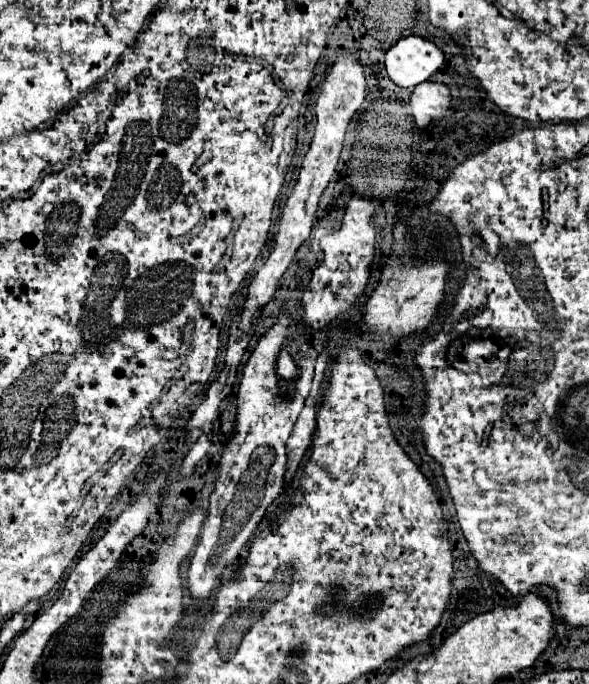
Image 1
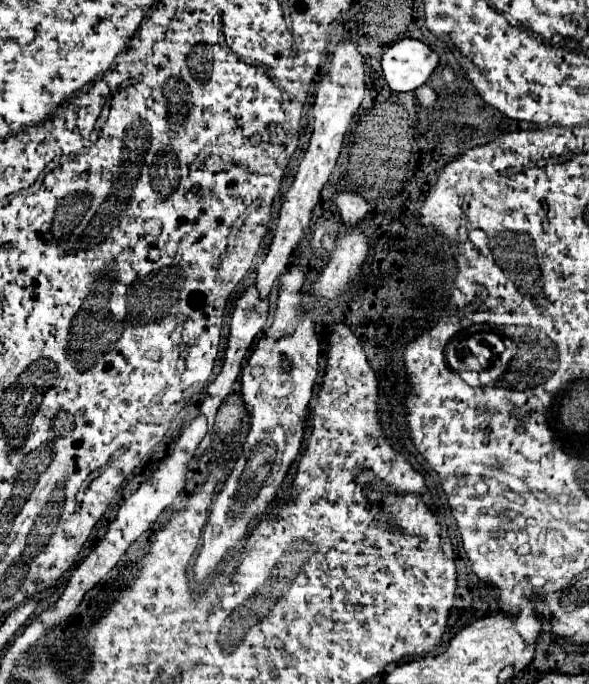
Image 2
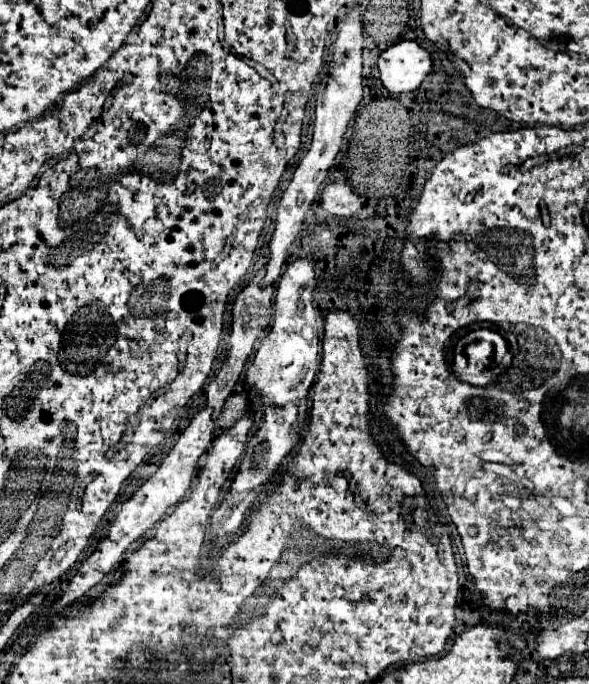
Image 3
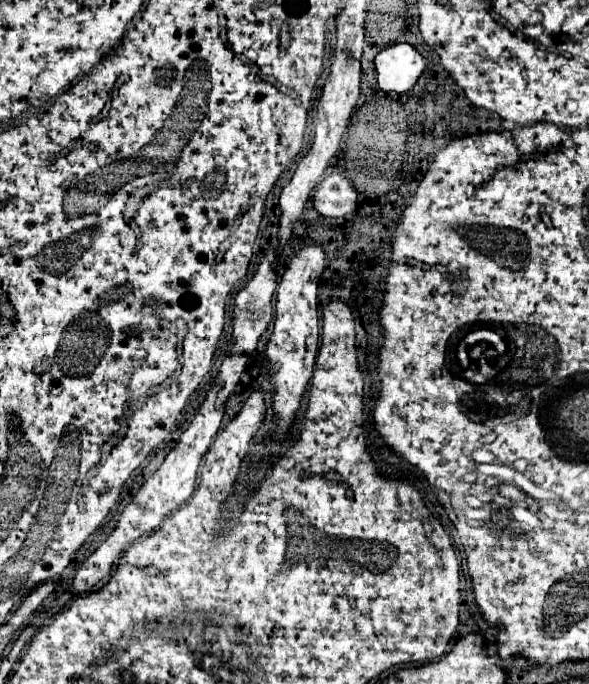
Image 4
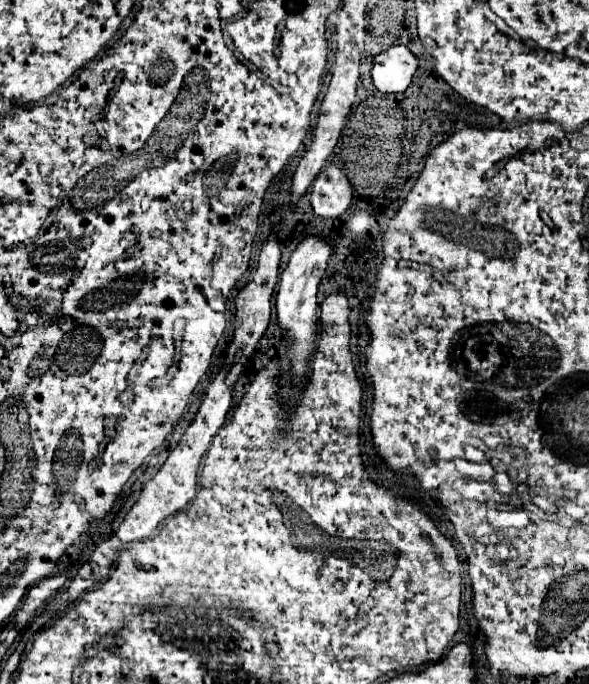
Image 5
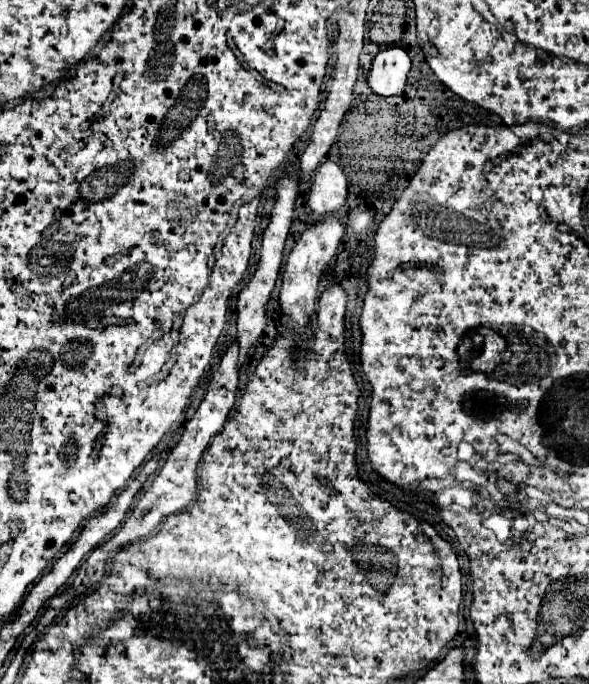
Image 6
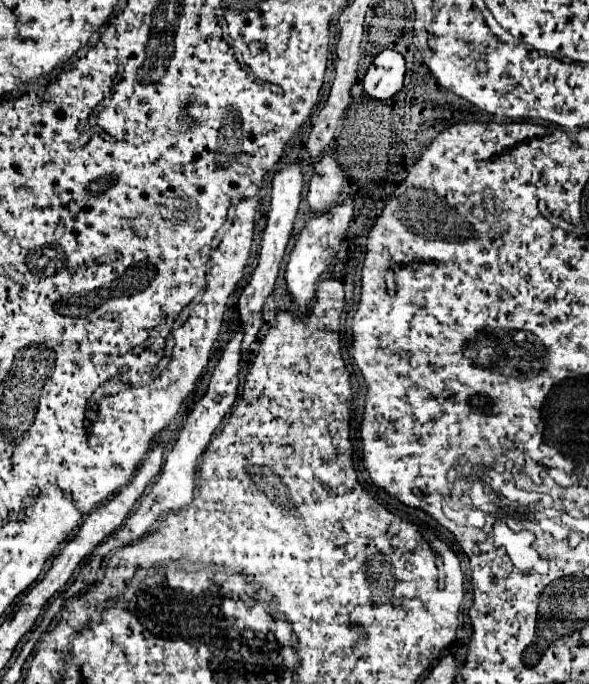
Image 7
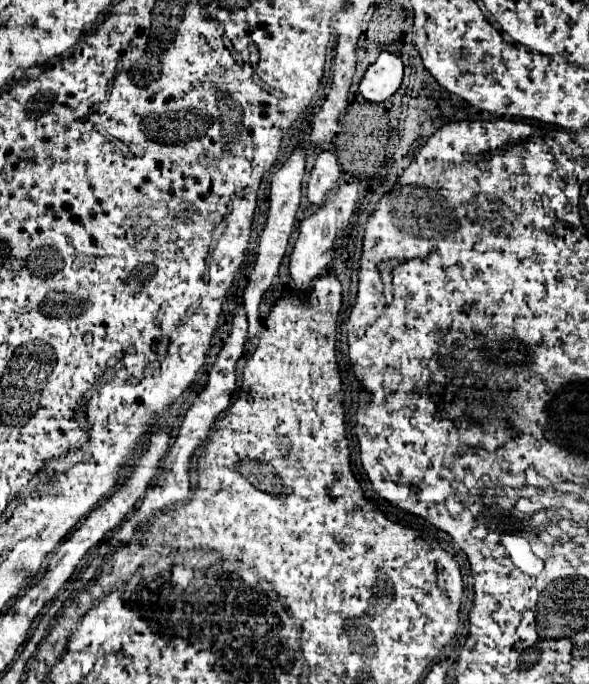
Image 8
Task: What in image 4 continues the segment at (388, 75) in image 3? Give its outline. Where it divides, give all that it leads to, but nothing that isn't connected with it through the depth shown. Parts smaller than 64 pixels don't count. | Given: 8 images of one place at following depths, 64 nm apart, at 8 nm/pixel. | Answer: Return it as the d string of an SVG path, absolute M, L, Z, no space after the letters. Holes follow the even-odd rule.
M392 44L376 58L376 80L384 92L408 92L426 68L426 60L410 44Z

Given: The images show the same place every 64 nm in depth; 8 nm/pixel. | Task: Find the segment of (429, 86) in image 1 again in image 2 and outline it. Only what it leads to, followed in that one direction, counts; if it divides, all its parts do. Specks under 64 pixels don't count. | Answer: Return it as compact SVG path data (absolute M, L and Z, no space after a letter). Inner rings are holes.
M420 86L420 88L416 90L416 100L418 100L418 106L430 108L430 106L434 106L434 102L436 102L436 92L434 92L432 88L428 88L428 86Z

